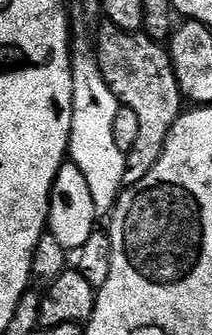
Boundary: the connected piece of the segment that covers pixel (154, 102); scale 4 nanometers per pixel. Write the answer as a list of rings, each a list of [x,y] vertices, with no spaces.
[[[106,22],[99,26],[97,55],[107,88],[113,90],[122,107],[137,114],[137,138],[133,142],[133,150],[126,152],[123,179],[124,185],[130,186],[141,182],[141,178],[157,166],[173,126],[185,111],[185,97],[175,77],[170,51],[160,41],[151,40],[139,32],[126,32]]]

